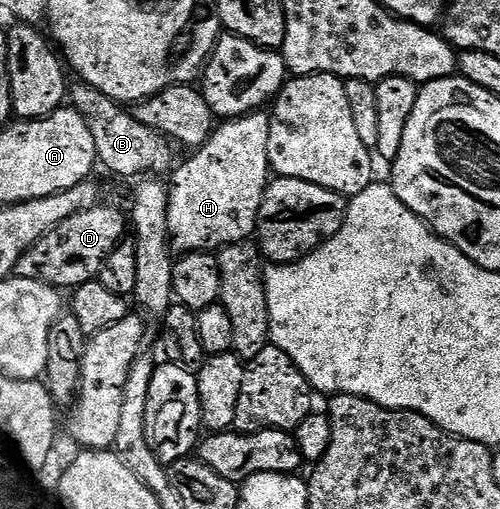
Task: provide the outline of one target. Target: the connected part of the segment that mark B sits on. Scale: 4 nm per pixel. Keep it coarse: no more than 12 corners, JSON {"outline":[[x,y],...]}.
{"outline":[[77,83],[71,105],[98,162],[137,179],[174,168],[169,138],[103,91]]}

